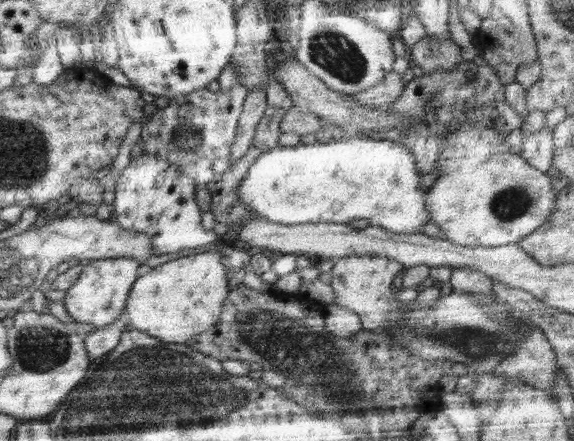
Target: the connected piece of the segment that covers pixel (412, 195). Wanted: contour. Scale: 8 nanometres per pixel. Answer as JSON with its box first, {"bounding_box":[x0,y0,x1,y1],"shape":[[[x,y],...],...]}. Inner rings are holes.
{"bounding_box":[237,136,431,234],"shape":[[[358,136],[350,140],[337,140],[328,143],[316,141],[314,144],[298,143],[296,146],[281,146],[277,145],[268,150],[263,155],[258,156],[256,160],[248,167],[246,176],[242,179],[237,190],[237,197],[240,202],[243,202],[249,210],[252,210],[255,216],[263,217],[270,222],[280,224],[304,224],[304,223],[347,223],[350,220],[365,219],[372,226],[385,228],[386,230],[395,233],[416,234],[420,232],[422,226],[431,221],[429,212],[425,209],[427,192],[423,191],[420,184],[422,173],[417,170],[415,158],[410,150],[402,146],[399,141],[390,141],[382,136]]]}

